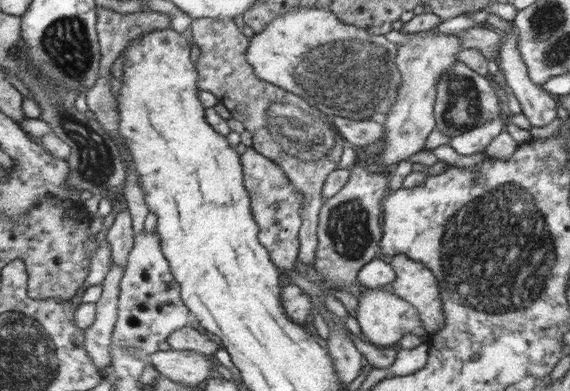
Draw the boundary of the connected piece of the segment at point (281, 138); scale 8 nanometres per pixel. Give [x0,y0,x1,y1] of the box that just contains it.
[189,19,342,267]

